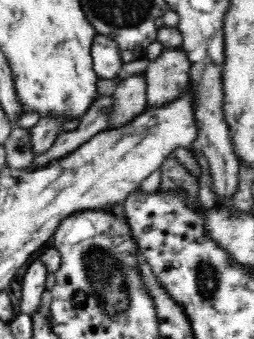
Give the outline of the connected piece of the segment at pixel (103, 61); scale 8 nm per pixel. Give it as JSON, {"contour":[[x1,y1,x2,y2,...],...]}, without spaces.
{"contour":[[97,33,91,46,93,69,100,79,115,79,122,70,120,47,118,43,107,35]]}

